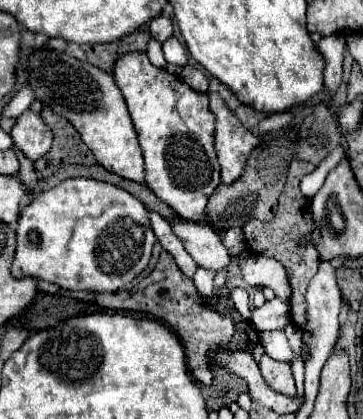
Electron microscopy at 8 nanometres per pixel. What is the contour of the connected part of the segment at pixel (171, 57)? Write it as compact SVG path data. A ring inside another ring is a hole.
M171 37L163 43L163 53L165 53L165 59L167 63L175 63L175 65L187 65L187 53L183 49L183 45Z

